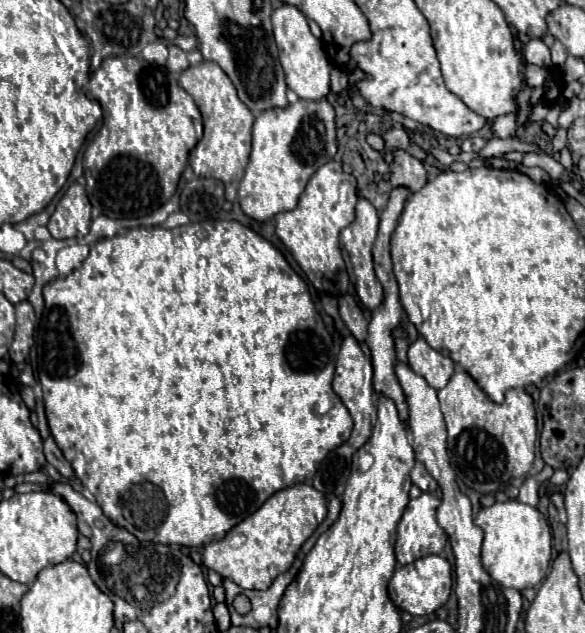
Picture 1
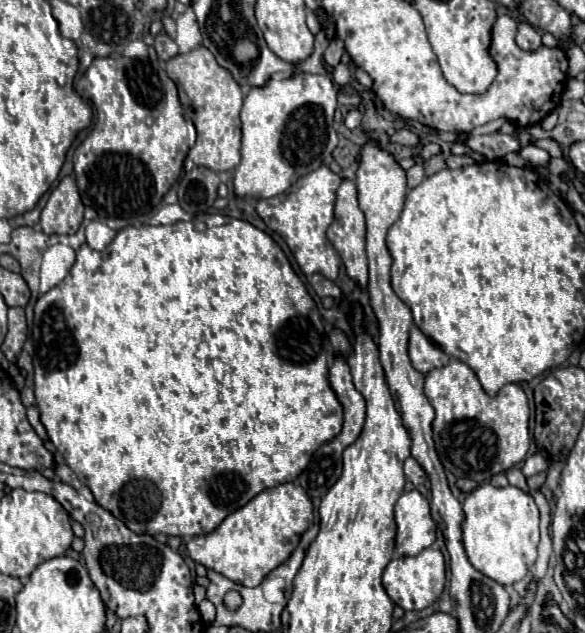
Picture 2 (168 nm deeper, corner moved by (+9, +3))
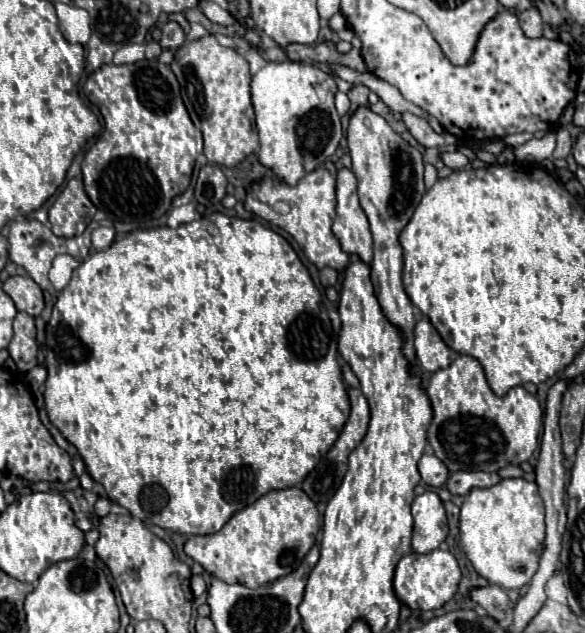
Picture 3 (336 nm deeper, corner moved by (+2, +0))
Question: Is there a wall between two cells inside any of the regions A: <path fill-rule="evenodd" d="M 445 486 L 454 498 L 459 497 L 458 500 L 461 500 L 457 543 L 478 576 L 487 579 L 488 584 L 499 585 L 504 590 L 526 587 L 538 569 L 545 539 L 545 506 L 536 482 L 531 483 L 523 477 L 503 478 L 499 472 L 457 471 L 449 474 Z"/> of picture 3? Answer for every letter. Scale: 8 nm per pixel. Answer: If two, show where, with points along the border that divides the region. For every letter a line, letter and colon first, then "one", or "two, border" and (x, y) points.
A: two, border (503, 479), (491, 486), (472, 488), (460, 499)

